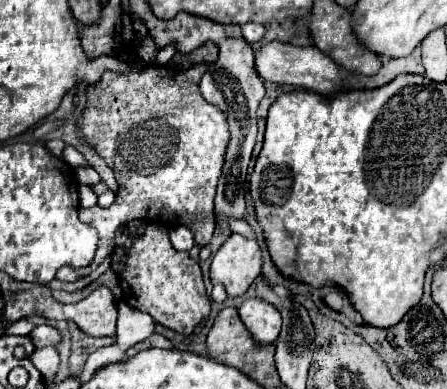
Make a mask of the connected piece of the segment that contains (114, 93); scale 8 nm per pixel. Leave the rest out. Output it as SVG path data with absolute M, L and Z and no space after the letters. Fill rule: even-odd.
M199 64L183 72L159 66L139 68L127 74L105 72L99 84L87 90L89 106L79 120L79 128L109 168L113 160L119 190L109 208L93 206L81 210L81 220L99 230L99 248L93 264L81 272L61 268L57 280L75 282L89 276L115 252L117 228L127 226L131 220L143 220L145 224L181 224L195 234L199 246L209 244L215 230L215 186L221 176L229 130L223 112L205 102L199 84L195 82L195 76L203 76L207 68L207 64ZM107 218L109 228L107 222L103 222Z

